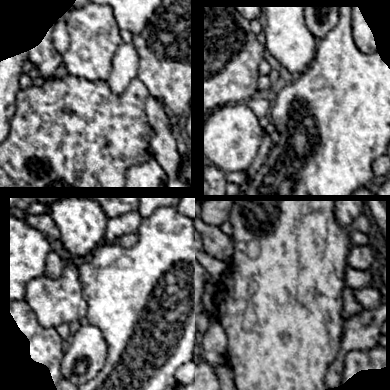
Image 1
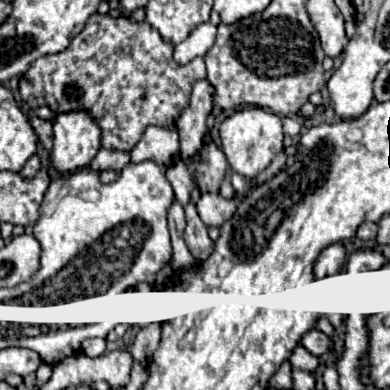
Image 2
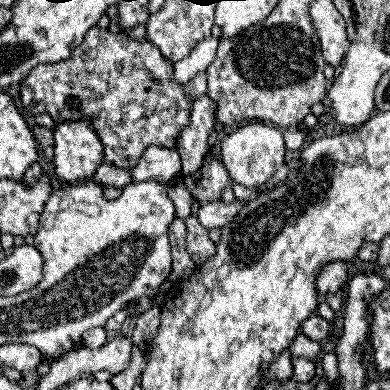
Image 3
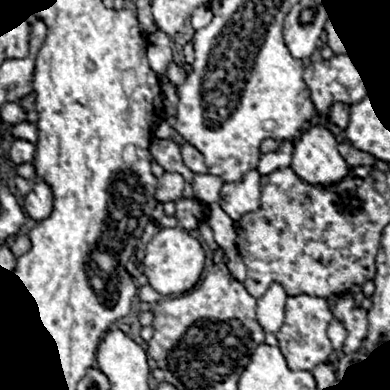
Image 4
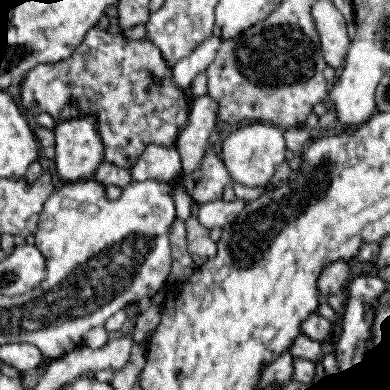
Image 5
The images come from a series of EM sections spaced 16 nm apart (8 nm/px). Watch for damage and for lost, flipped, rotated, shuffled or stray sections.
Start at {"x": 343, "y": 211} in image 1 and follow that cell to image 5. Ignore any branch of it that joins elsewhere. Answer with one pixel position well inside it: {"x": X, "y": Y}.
{"x": 336, "y": 276}

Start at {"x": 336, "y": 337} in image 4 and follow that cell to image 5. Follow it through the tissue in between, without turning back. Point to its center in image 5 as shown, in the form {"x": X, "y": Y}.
{"x": 157, "y": 0}

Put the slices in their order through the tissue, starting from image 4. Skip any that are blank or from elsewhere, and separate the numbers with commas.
4, 1, 2, 3, 5

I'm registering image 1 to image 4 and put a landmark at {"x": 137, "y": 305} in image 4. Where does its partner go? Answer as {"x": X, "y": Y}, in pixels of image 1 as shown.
{"x": 270, "y": 97}

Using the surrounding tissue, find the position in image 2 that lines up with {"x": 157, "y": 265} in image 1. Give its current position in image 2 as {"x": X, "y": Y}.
{"x": 119, "y": 213}

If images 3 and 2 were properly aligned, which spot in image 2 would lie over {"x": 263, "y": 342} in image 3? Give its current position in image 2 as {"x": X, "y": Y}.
{"x": 264, "y": 353}

